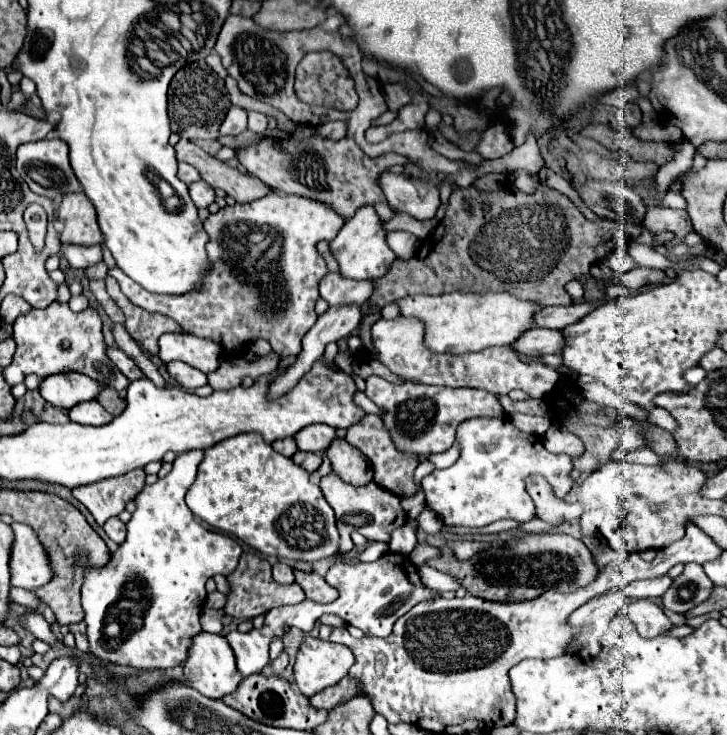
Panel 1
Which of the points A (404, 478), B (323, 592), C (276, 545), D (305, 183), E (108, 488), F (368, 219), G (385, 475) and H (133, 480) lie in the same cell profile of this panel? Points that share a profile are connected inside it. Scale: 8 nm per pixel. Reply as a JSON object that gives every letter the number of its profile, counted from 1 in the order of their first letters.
{"A":1,"B":2,"C":3,"D":4,"E":5,"F":6,"G":1,"H":5}

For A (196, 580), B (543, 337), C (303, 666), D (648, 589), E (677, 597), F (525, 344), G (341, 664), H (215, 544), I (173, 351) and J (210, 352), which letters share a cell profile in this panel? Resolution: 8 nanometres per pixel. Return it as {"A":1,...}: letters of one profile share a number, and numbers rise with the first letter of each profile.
{"A":1,"B":2,"C":3,"D":4,"E":5,"F":2,"G":3,"H":1,"I":6,"J":6}

